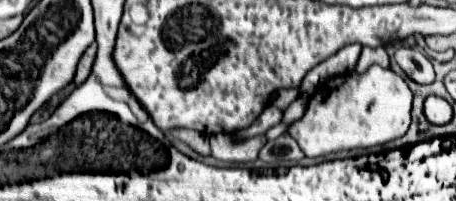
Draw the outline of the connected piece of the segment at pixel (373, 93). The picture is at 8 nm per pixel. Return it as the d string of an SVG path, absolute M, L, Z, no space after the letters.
M371 65L365 73L349 73L323 83L315 95L311 95L309 105L305 109L305 117L301 121L293 121L289 125L289 135L299 143L307 157L321 157L337 151L349 151L355 147L373 147L403 137L411 125L411 101L413 93L405 79L391 69L381 69L379 65Z

